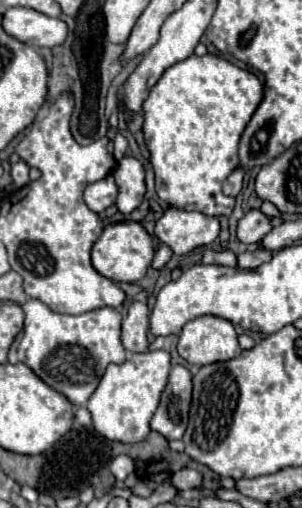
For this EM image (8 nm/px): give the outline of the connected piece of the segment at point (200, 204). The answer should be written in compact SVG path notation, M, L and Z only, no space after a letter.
M205 54L205 56L189 56L183 62L173 64L165 70L159 82L151 88L147 100L143 102L143 138L149 148L149 160L155 170L155 186L157 194L169 206L181 210L197 210L207 216L229 216L235 206L235 198L225 196L221 192L221 184L225 178L239 168L237 146L239 138L253 116L255 108L263 98L263 84L255 74L241 70L227 60Z

